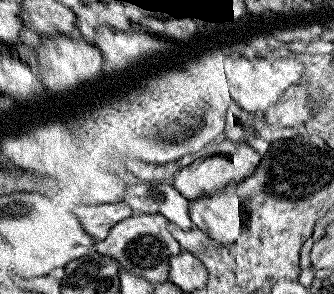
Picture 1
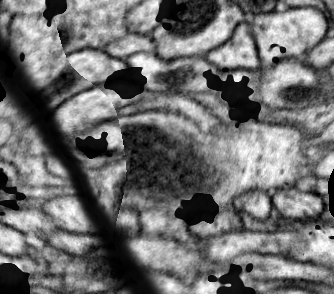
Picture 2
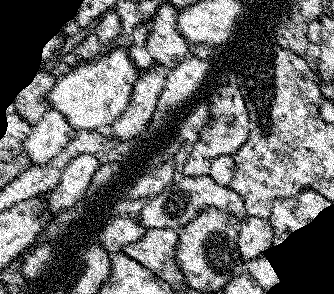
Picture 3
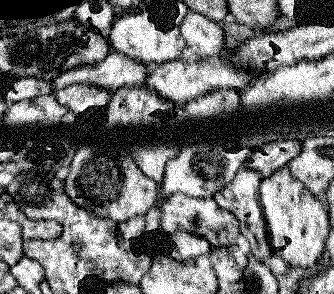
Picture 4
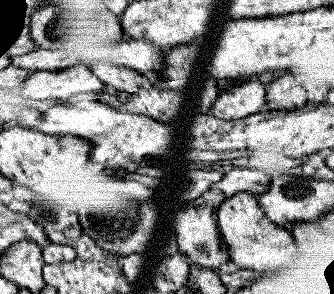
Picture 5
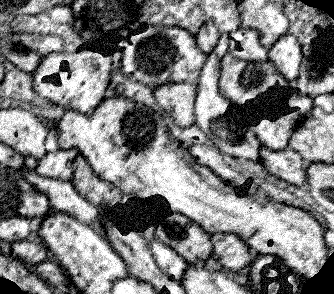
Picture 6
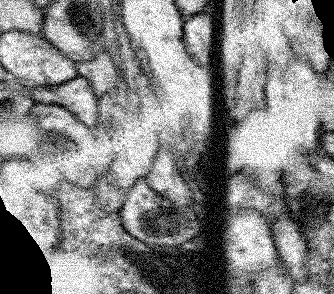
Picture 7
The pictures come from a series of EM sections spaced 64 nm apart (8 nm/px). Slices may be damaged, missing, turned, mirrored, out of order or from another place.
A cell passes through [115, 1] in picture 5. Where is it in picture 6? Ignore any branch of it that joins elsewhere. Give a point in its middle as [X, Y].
[13, 228]

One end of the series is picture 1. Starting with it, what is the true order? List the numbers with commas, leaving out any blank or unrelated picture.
1, 2, 3, 7, 6, 4, 5

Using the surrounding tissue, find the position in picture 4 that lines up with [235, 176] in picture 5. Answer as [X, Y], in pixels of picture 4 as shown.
[273, 146]

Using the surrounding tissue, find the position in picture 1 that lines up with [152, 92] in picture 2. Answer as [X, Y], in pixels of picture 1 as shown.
[166, 181]

